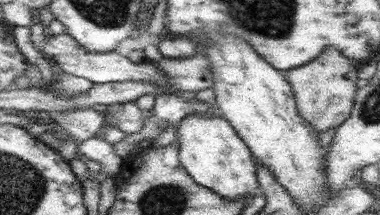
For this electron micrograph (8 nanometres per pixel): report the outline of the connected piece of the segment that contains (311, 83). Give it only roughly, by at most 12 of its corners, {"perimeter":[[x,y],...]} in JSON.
{"perimeter":[[337,48],[287,72],[317,134],[351,115],[358,62]]}

